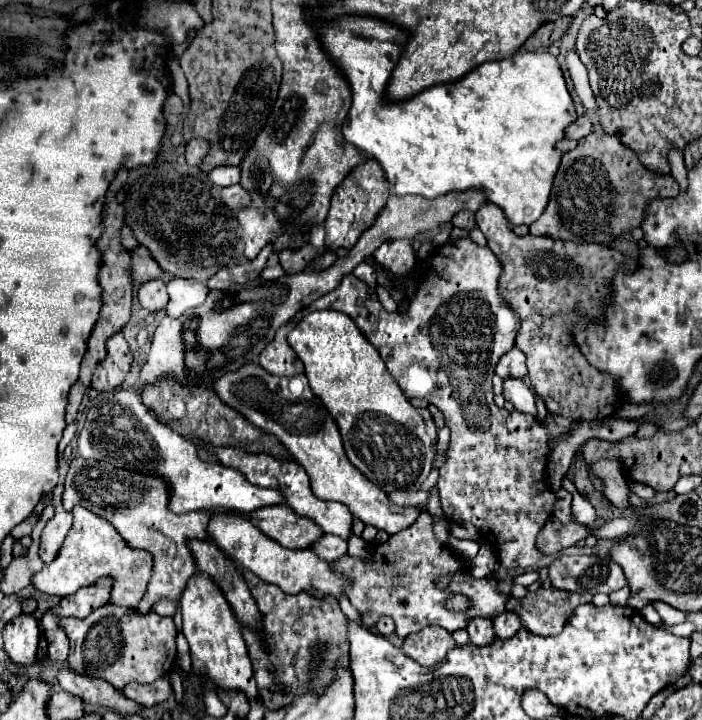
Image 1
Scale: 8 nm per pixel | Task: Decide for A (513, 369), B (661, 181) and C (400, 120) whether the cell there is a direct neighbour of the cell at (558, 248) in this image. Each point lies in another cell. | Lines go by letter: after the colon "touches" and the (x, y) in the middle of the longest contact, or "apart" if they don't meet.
A: touches (525, 357)
B: touches (569, 239)
C: touches (501, 209)

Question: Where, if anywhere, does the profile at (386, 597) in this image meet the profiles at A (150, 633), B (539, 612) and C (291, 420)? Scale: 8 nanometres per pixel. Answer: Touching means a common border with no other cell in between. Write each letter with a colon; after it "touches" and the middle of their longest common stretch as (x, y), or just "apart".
A: apart
B: touches (507, 602)
C: touches (409, 526)

